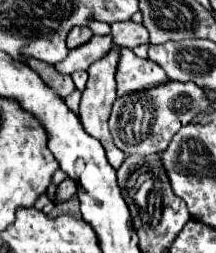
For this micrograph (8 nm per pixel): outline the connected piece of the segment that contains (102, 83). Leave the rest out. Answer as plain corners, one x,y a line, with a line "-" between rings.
111,49
107,57
95,61
87,73
89,73
89,79
87,79
87,87
83,91
83,97
81,97
81,107
79,107
79,117
81,117
81,123
83,123
83,129
89,131
95,139
101,141
101,145
105,147
107,151
107,159
109,163
117,169
123,159
125,159
125,153
121,153
121,149
117,149
113,145
113,137
109,133
109,113
111,113
111,107
113,107
113,101
117,99
117,89
115,89
115,69
117,69
117,61
119,61
119,51
117,49

